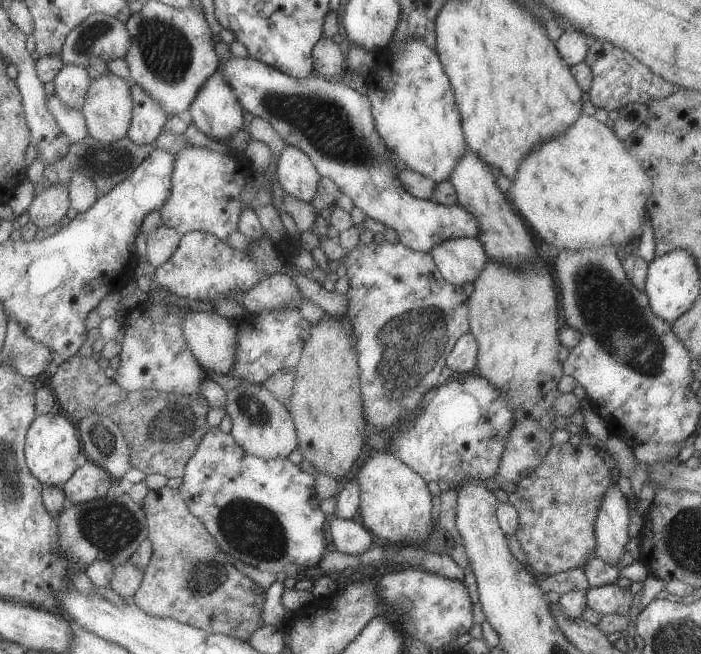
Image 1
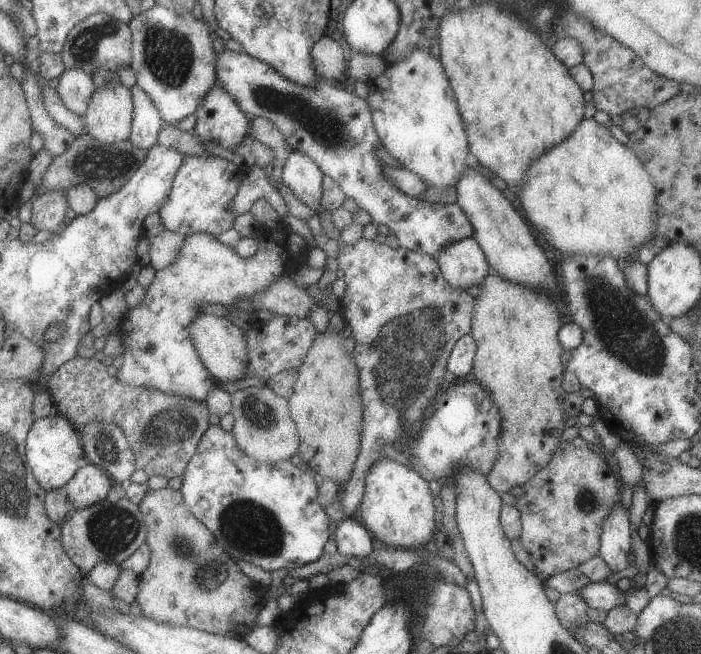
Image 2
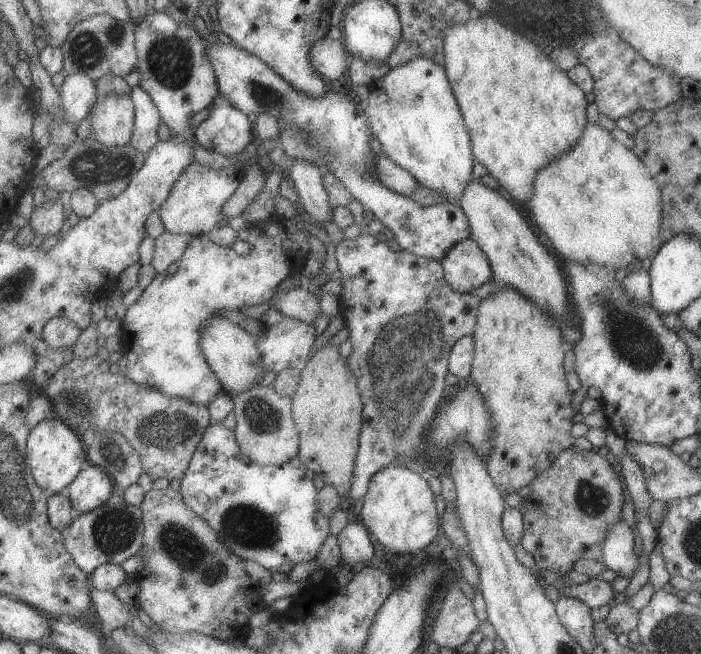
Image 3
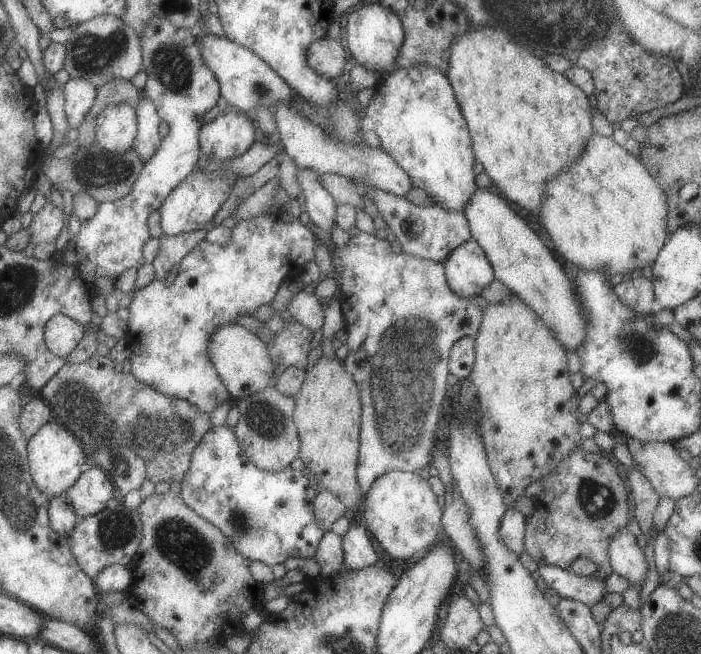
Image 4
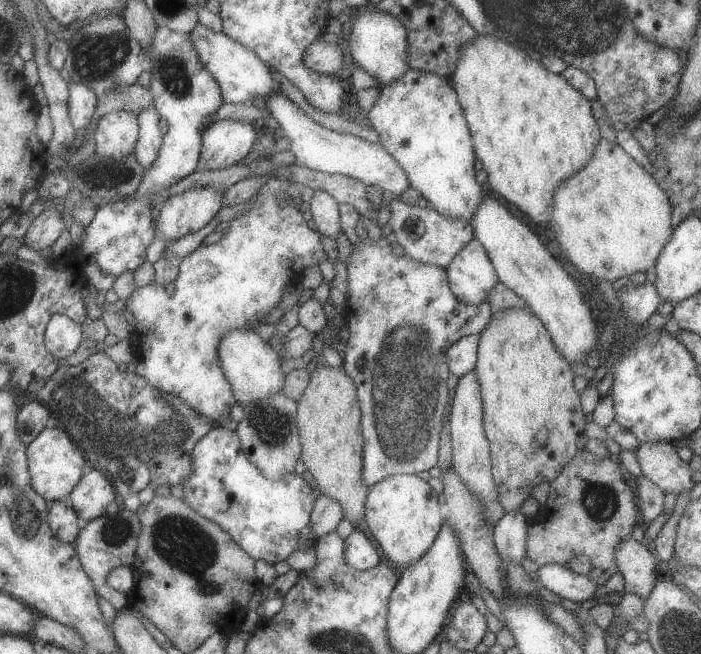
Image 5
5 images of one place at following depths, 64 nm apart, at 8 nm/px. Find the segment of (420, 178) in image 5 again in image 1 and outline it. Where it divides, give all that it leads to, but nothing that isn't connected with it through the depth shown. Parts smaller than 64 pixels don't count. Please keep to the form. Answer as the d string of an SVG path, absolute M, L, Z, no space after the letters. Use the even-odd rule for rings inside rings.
M407 40L407 42L399 44L395 50L391 50L391 54L387 58L387 68L381 66L381 68L373 70L365 78L365 84L367 84L365 96L371 102L375 130L381 136L383 144L387 146L389 154L403 160L407 170L423 174L423 176L431 178L435 184L447 182L453 168L457 166L459 158L465 156L469 146L467 146L467 140L463 134L463 126L461 126L461 118L459 118L459 110L457 110L455 94L451 90L449 76L443 72L441 60L435 54L435 50L431 50L423 40Z

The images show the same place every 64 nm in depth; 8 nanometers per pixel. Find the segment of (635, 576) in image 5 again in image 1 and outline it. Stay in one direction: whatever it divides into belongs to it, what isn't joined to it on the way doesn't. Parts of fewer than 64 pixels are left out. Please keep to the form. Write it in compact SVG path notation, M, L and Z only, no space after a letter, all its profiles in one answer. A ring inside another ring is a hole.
M613 484L603 500L595 518L595 538L597 538L597 558L605 564L617 568L619 558L625 552L625 544L629 526L629 504L627 498L621 496L617 484Z

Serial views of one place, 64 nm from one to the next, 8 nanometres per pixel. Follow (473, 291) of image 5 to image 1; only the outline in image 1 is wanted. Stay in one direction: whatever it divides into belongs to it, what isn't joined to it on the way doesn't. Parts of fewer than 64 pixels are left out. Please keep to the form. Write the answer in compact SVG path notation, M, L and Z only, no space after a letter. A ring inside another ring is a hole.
M455 238L445 240L431 252L435 266L441 276L453 286L463 286L475 282L489 262L481 242L477 238Z

